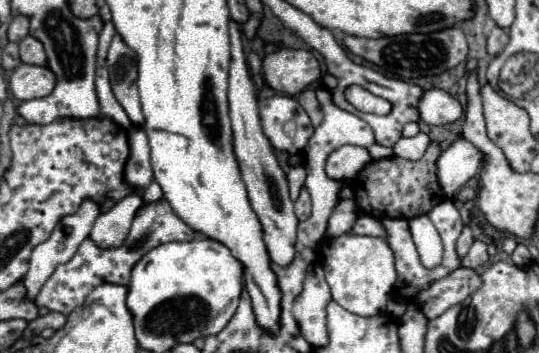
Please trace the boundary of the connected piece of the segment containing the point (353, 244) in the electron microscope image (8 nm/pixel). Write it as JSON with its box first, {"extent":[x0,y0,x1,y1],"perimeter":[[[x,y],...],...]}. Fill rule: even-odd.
{"extent":[322,233,396,317],"perimeter":[[[354,233],[340,235],[330,241],[324,249],[322,257],[326,281],[332,291],[332,299],[342,305],[346,311],[372,317],[382,315],[386,311],[388,297],[396,283],[396,269],[394,269],[394,255],[386,239],[380,237],[360,237]]]}

